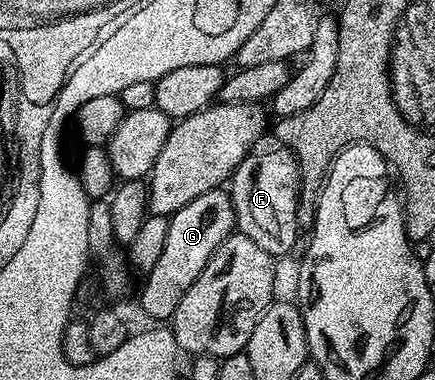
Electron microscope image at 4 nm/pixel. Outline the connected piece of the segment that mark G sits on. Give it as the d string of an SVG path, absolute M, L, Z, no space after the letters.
M222 187L210 188L205 194L201 194L201 198L193 198L193 202L189 202L189 206L173 213L169 217L167 225L169 234L165 234L165 247L161 249L161 259L153 265L151 272L146 273L144 280L147 281L144 282L143 293L139 296L139 304L143 307L144 314L152 316L155 319L152 321L155 322L170 321L177 310L177 302L181 302L181 298L185 298L185 290L189 290L189 286L193 286L193 282L197 282L201 270L205 270L205 266L211 255L217 250L217 246L221 246L221 242L225 242L225 238L236 231L235 207L231 201L230 191L224 190Z

